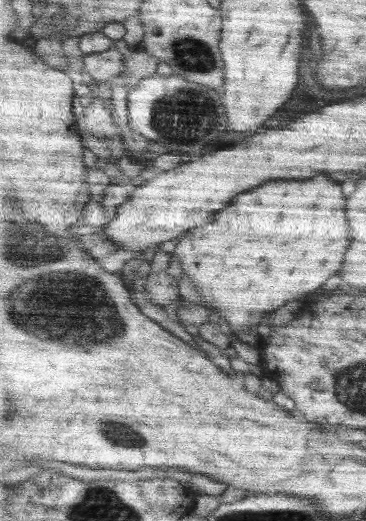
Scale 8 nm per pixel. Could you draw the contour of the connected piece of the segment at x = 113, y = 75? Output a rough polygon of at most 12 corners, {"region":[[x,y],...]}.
{"region":[[118,49],[85,55],[94,83],[114,82],[125,70]]}

